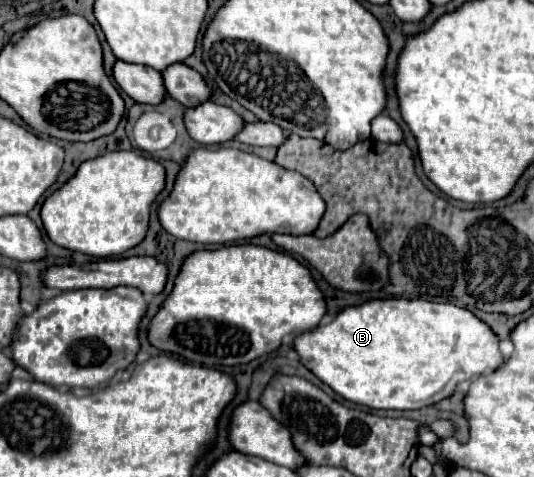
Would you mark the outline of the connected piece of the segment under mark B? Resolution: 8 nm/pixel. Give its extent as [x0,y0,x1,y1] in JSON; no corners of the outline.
[294,299,504,411]

